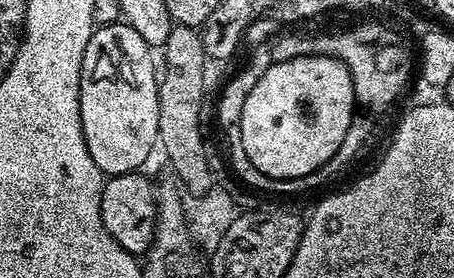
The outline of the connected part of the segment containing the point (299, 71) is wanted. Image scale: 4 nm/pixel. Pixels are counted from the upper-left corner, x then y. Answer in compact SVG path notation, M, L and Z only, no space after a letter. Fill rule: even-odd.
M301 56L295 57L289 61L282 61L279 64L271 64L269 70L265 70L265 74L261 74L261 78L257 82L257 86L253 86L253 90L249 90L249 98L245 98L245 102L241 106L237 117L237 123L241 130L241 146L245 146L245 154L249 158L249 162L255 168L256 173L267 180L296 180L310 172L318 172L323 165L331 161L337 154L337 150L341 146L341 142L345 138L345 134L349 130L351 120L357 115L357 107L354 96L353 78L346 65L335 56Z

